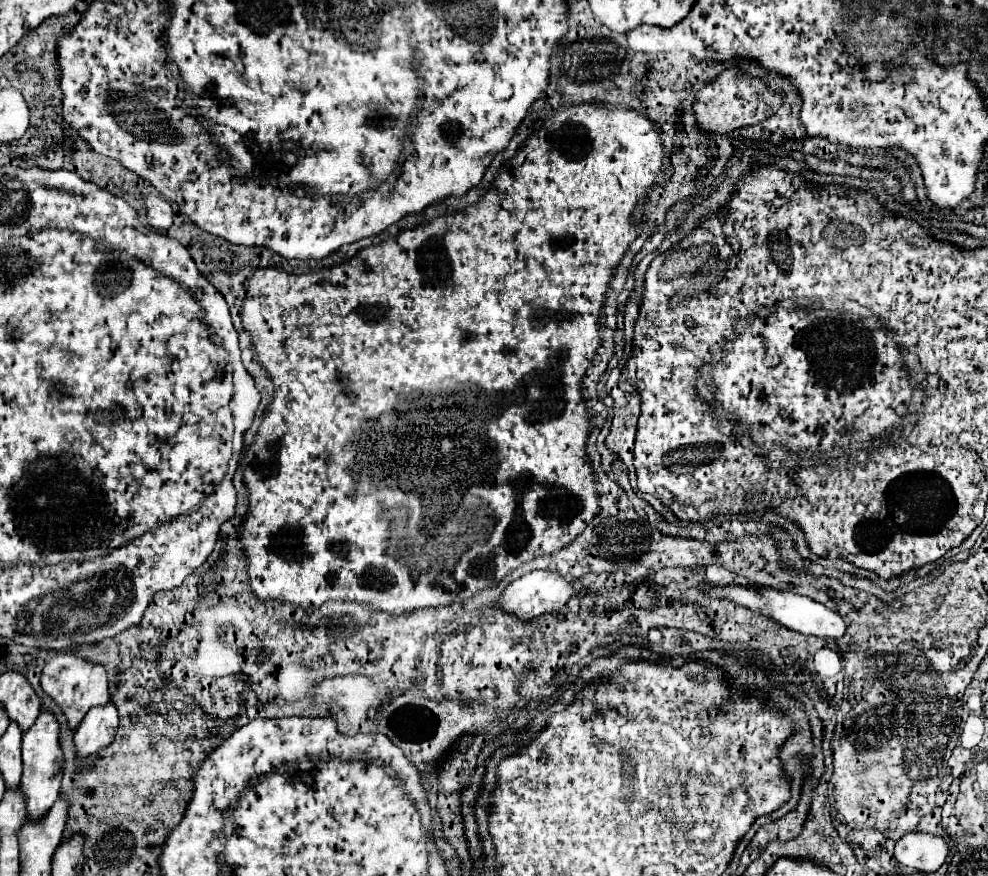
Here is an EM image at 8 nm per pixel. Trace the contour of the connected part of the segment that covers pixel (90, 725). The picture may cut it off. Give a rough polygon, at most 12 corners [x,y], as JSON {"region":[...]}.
{"region":[[113,701],[93,707],[75,731],[77,757],[107,747],[119,727]]}

